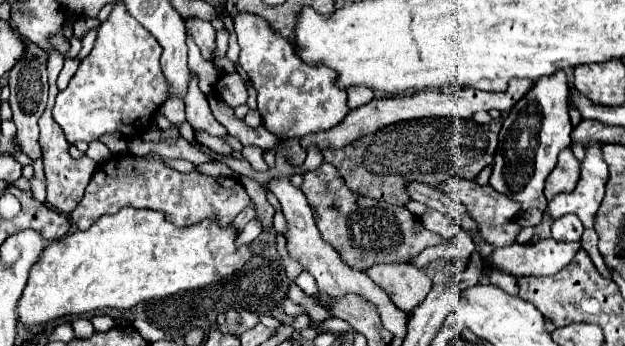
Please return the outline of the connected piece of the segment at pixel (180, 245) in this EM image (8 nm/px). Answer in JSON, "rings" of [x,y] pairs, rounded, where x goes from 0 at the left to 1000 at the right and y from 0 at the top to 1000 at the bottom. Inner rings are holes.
{"rings":[[[195,598],[189,616],[163,621],[144,662],[122,668],[115,679],[83,697],[54,760],[35,864],[29,876],[29,910],[38,939],[77,934],[102,910],[125,910],[154,893],[208,893],[227,870],[246,858],[269,858],[288,841],[317,835],[346,818],[374,783],[387,777],[403,749],[397,708],[378,702],[381,668],[371,650],[352,656],[349,639],[326,633],[317,650],[282,656],[266,639],[259,610]]]}

